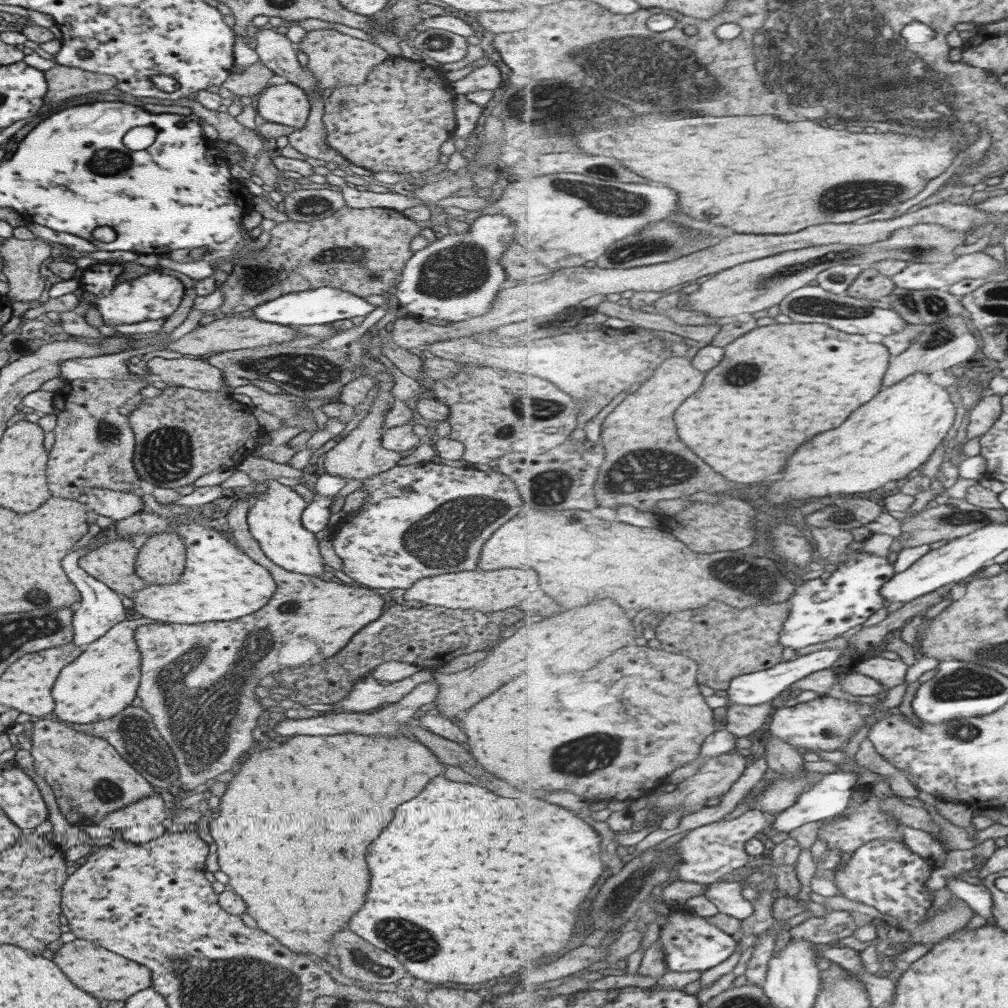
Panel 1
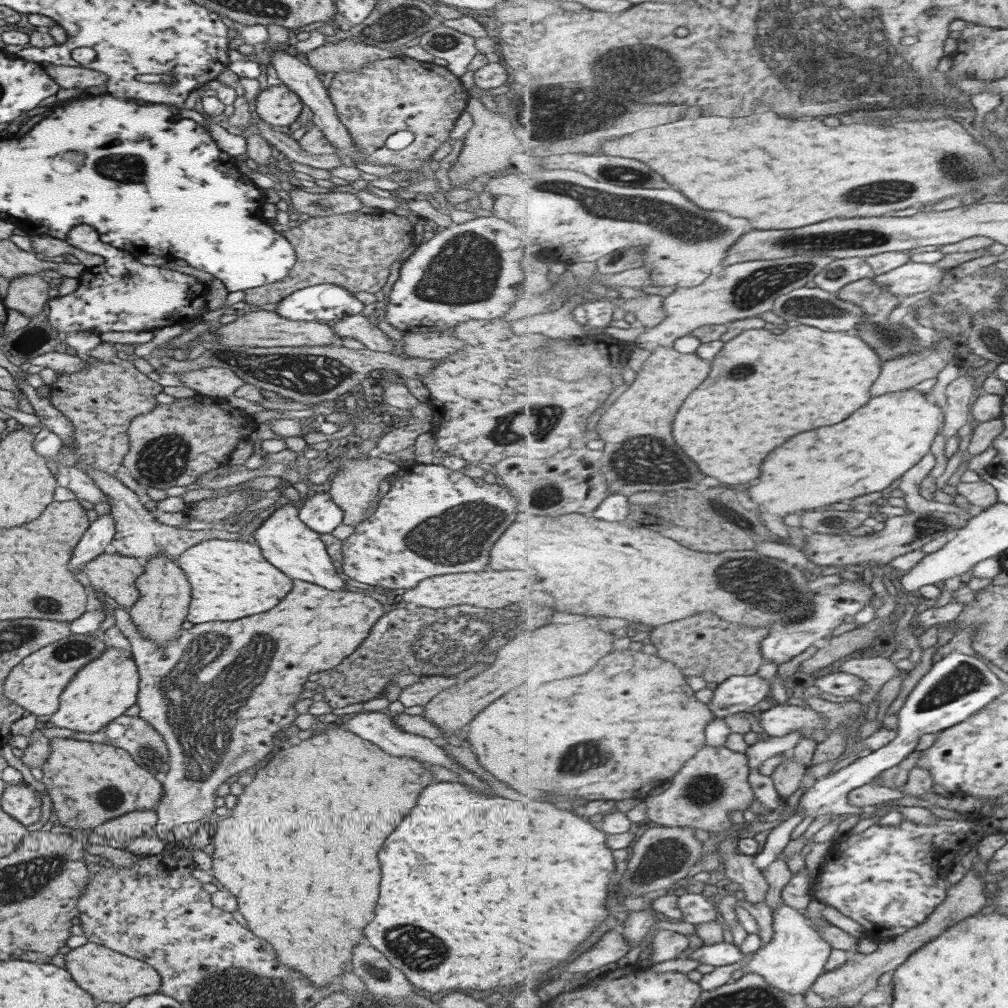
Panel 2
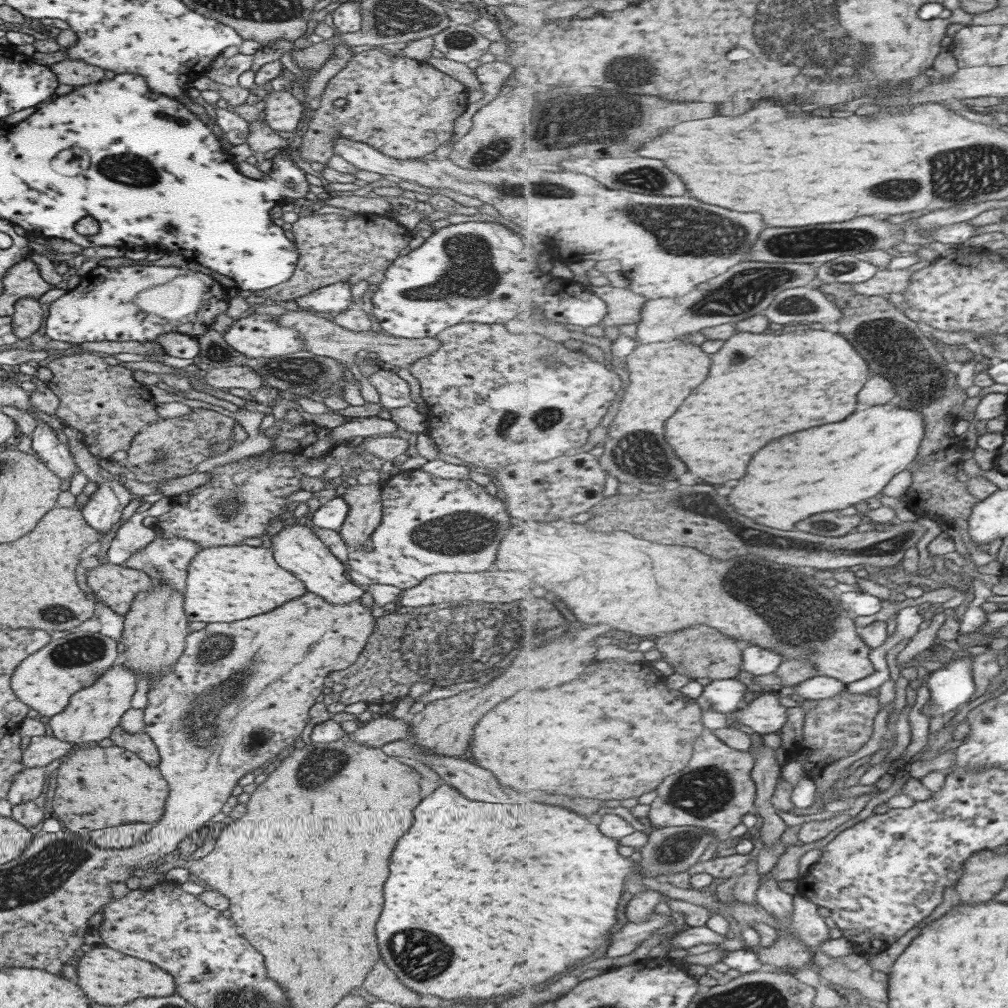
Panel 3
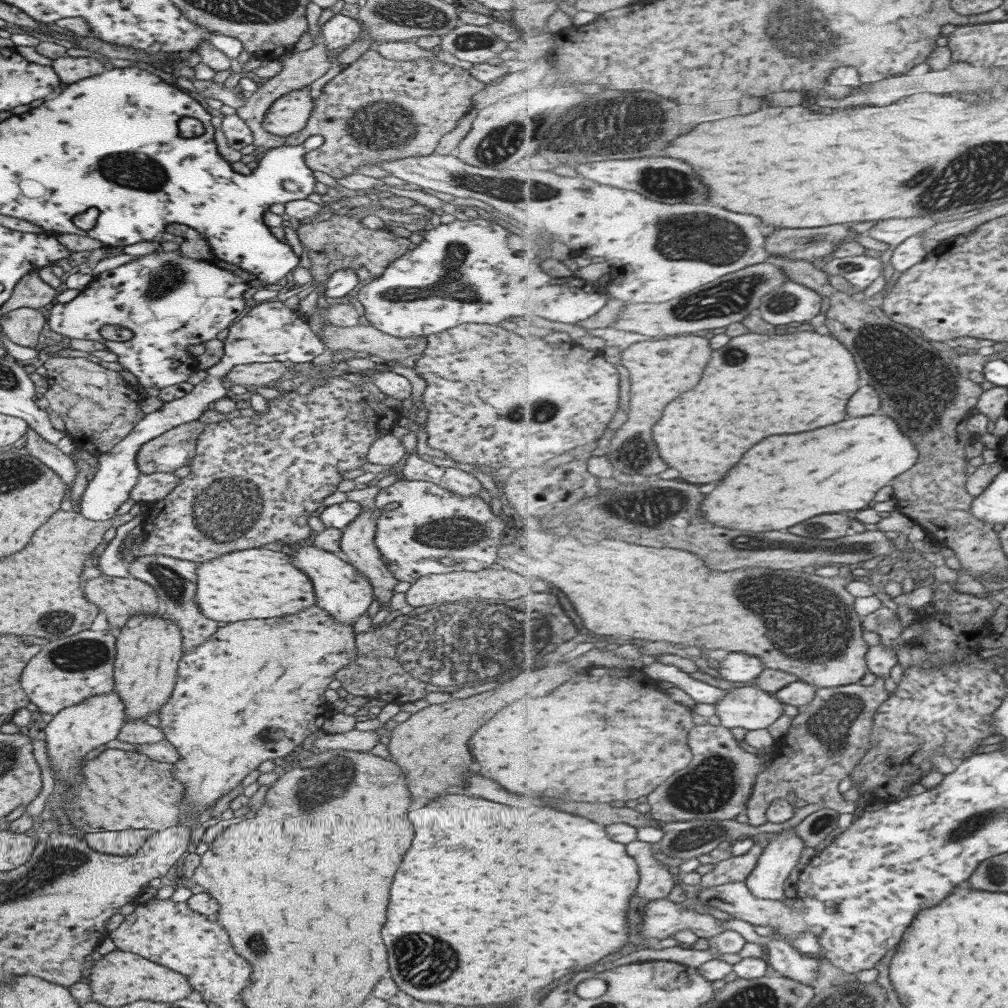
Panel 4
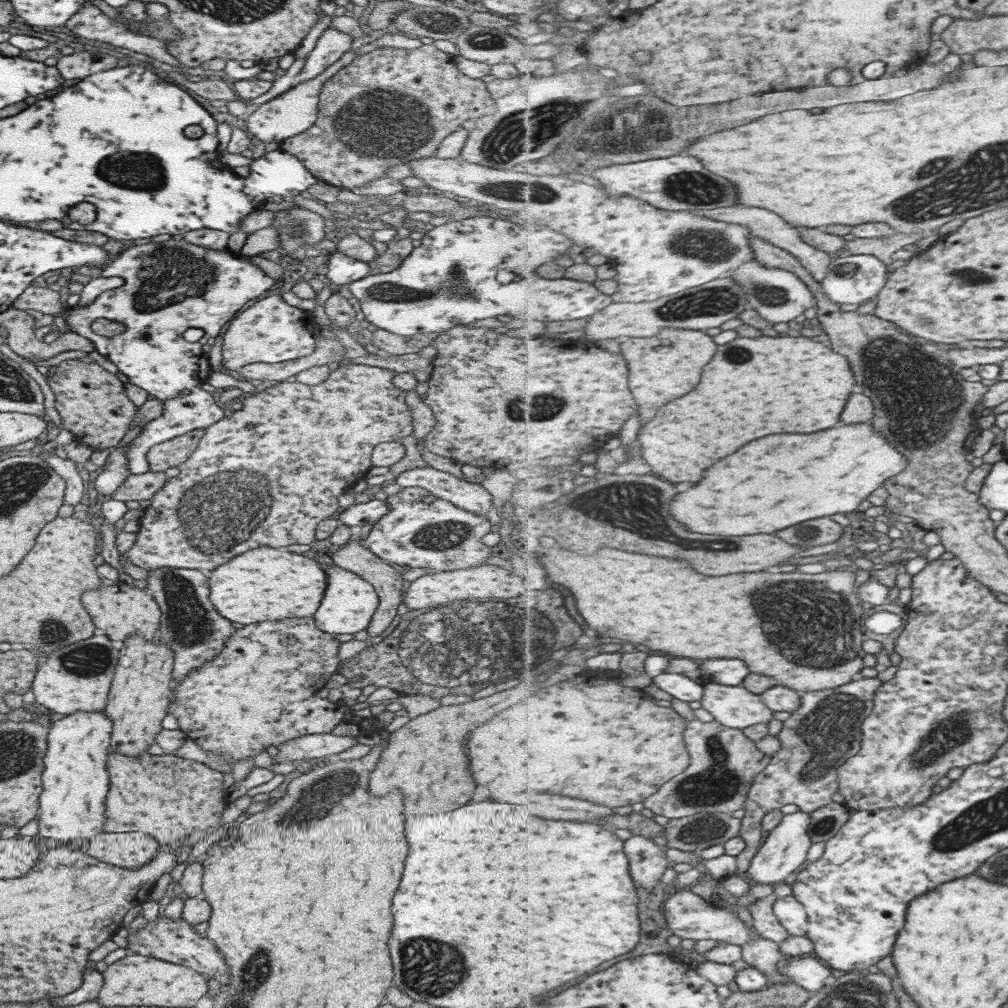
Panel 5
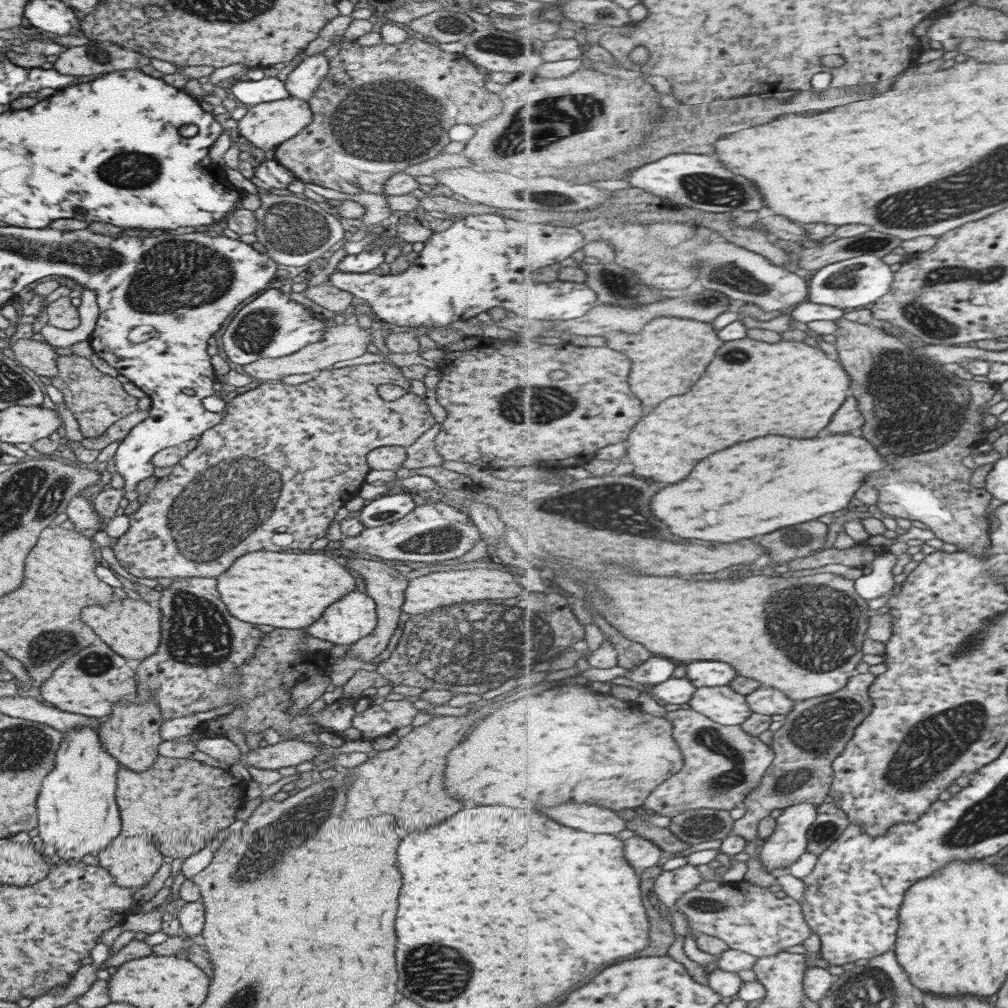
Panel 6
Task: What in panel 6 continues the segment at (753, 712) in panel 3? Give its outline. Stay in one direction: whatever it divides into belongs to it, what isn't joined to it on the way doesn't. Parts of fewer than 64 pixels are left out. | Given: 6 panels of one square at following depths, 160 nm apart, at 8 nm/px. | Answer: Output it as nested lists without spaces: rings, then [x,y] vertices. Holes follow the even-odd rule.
[[[729,685],[696,689],[686,707],[725,726],[742,725],[754,714],[747,706],[747,697]]]

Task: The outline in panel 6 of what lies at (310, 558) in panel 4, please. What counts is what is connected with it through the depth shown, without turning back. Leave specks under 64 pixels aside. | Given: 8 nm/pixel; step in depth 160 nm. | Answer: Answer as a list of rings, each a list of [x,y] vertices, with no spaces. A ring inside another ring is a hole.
[[[353,589],[346,592],[333,606],[327,606],[321,618],[305,629],[311,637],[337,646],[363,639],[375,628],[376,622],[373,599]]]

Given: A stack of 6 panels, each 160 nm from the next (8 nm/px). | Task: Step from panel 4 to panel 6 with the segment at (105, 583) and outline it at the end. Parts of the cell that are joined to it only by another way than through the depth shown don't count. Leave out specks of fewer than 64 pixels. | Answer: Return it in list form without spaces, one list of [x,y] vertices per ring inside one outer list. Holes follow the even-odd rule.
[[[112,596],[109,602],[91,605],[81,610],[81,620],[99,637],[105,646],[121,658],[145,660],[155,654],[160,642],[160,610],[147,601]]]

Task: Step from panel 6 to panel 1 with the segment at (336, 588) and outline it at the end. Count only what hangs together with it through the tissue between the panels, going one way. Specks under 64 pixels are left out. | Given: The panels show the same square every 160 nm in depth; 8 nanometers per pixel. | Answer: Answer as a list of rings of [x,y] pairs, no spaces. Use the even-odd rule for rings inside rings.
[[[179,515],[172,517],[170,522],[173,529],[184,537],[189,560],[184,561],[185,570],[182,570],[182,573],[179,574],[179,578],[173,585],[145,584],[141,590],[130,594],[125,601],[137,614],[141,614],[145,618],[151,618],[151,620],[175,624],[230,621],[233,618],[239,618],[239,616],[255,612],[257,608],[261,608],[271,598],[276,589],[276,582],[272,581],[271,575],[263,566],[259,566],[259,563],[255,564],[255,561],[245,556],[235,544],[229,543],[229,537],[225,533],[219,533],[205,527],[202,521],[193,523],[191,519],[180,519]]]

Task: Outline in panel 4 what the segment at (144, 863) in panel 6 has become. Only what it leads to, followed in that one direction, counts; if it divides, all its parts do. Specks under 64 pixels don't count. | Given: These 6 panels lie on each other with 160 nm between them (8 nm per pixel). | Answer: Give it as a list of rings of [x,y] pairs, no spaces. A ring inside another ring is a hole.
[[[127,829],[118,831],[95,831],[86,833],[83,838],[86,845],[94,851],[127,856],[133,854],[149,838],[147,829]]]

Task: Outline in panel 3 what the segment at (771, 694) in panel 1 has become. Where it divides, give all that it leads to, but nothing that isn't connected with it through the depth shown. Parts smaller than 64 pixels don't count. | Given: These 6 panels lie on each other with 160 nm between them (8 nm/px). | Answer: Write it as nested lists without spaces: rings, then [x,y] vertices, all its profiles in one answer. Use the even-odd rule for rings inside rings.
[[[720,679],[709,683],[696,702],[704,711],[716,711],[731,716],[743,706],[743,698],[749,691],[757,692],[746,679]]]

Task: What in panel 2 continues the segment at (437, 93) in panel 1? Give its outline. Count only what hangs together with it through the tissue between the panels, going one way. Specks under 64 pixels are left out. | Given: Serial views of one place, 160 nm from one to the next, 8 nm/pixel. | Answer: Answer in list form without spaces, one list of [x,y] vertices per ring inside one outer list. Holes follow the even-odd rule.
[[[400,54],[368,62],[359,70],[340,70],[334,74],[326,93],[334,106],[336,119],[346,128],[352,144],[362,152],[367,163],[377,166],[389,164],[397,171],[405,172],[419,169],[425,160],[431,158],[434,150],[447,140],[456,118],[464,111],[469,98],[458,76],[446,67],[435,66],[427,61],[423,63]],[[399,130],[411,132],[412,142],[398,151],[384,147],[387,136]]]

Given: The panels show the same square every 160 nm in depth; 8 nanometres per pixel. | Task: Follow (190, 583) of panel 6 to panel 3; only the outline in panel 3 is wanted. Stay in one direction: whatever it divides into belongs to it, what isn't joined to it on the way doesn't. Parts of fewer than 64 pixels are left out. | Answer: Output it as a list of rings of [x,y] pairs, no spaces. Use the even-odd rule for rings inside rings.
[[[155,530],[155,538],[141,550],[136,550],[123,566],[147,574],[157,583],[167,583],[172,589],[183,594],[185,590],[186,568],[191,558],[198,551],[192,540],[181,537],[165,538]]]

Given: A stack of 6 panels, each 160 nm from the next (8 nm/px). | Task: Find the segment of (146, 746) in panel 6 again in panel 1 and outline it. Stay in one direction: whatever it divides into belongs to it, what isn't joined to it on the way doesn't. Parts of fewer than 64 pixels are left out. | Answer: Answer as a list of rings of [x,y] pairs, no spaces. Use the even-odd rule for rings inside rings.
[[[177,531],[151,535],[137,551],[134,571],[147,585],[173,585],[187,554],[184,537]]]

